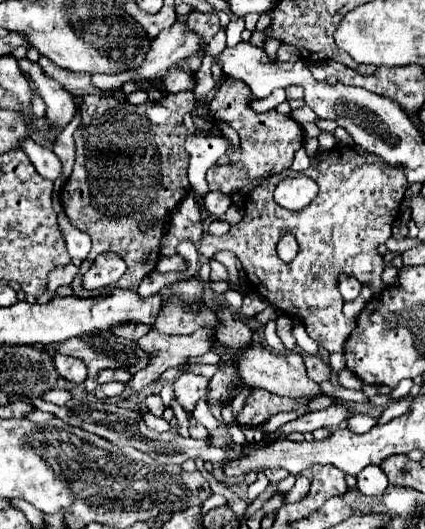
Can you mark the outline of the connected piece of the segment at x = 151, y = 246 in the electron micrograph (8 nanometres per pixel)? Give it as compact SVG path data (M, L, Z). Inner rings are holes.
M192 92L168 94L160 102L142 106L92 94L82 100L82 122L74 132L76 164L70 180L60 190L60 200L70 222L92 238L92 254L96 250L118 250L126 262L128 268L118 280L118 288L136 290L142 278L156 268L162 226L172 214L170 208L174 210L190 192L186 178L188 158L184 156L188 130L182 118L194 104ZM118 140L126 144L118 148ZM142 222L152 226L142 232Z

